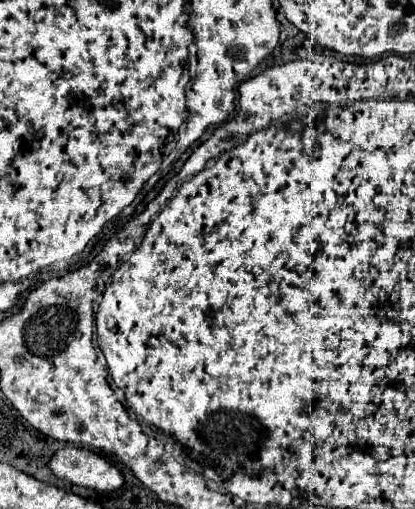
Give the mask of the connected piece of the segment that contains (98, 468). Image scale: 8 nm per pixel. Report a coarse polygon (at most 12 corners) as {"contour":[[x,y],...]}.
{"contour":[[83,447],[59,449],[49,469],[71,485],[111,493],[115,463]]}

